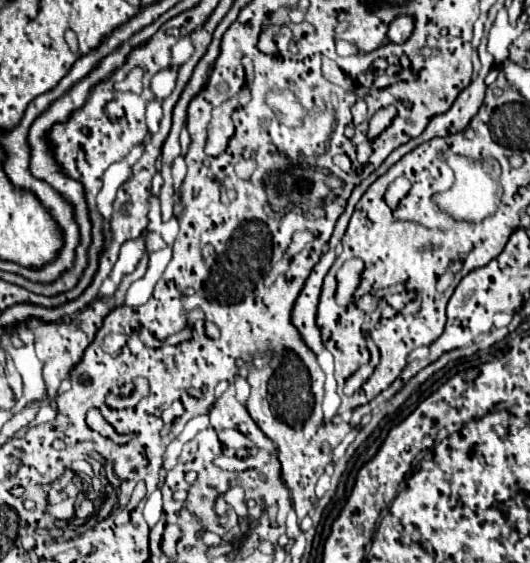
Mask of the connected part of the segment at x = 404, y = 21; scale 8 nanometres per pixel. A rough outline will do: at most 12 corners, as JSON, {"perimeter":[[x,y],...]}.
{"perimeter":[[397,16],[387,32],[391,42],[405,42],[415,28],[411,16]]}

